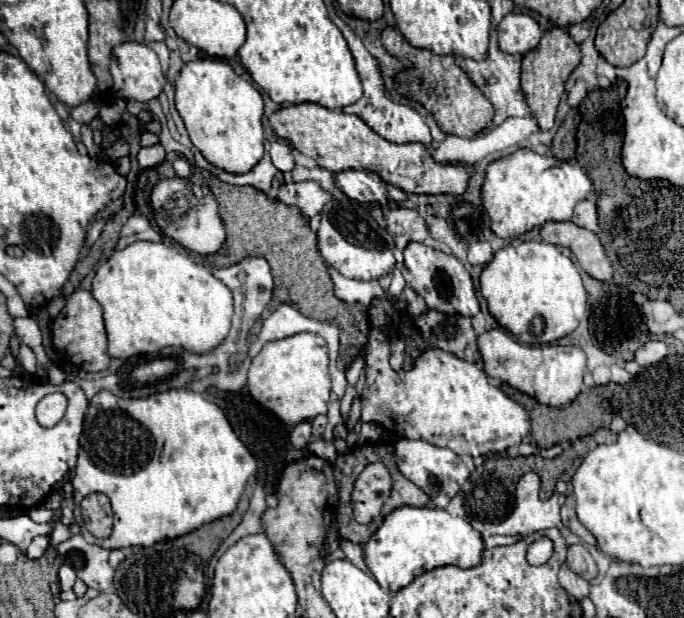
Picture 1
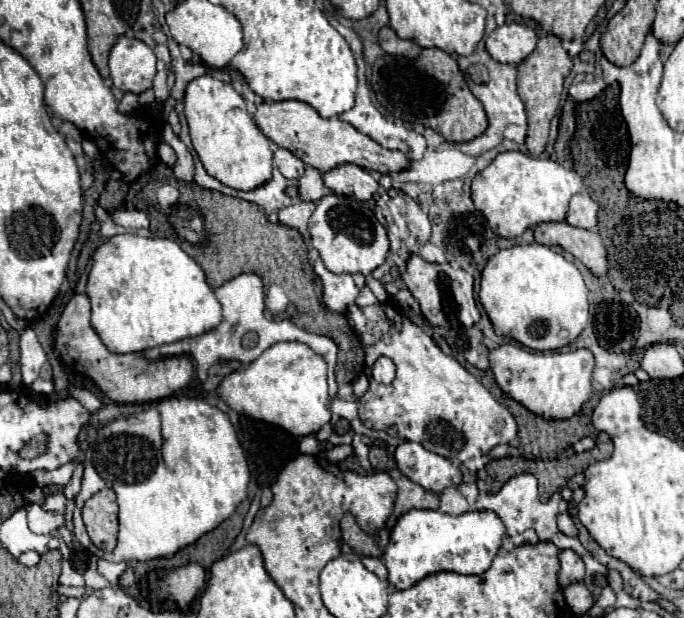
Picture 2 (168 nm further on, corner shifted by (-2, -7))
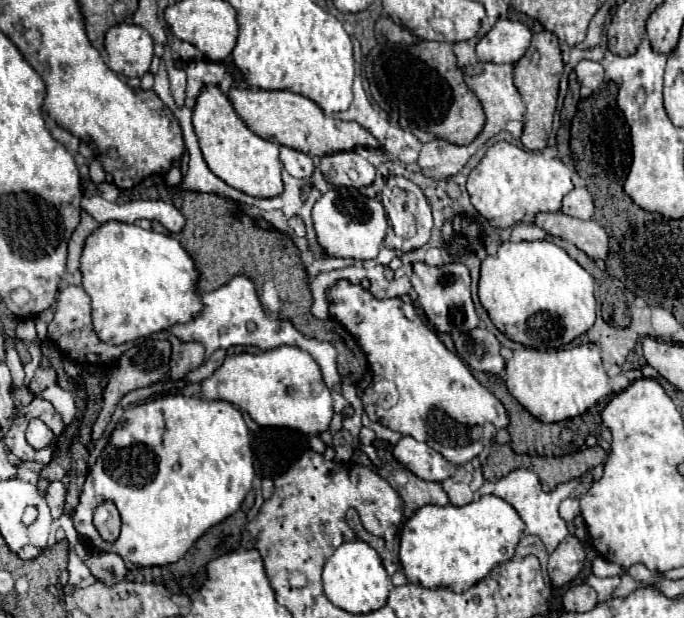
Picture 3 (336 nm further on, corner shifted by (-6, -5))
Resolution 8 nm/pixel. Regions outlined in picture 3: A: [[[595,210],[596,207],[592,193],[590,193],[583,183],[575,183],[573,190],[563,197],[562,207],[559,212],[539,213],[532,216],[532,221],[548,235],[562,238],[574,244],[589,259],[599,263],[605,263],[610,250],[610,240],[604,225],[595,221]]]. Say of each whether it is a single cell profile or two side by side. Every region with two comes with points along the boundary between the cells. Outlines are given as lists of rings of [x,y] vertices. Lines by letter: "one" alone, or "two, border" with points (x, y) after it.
A: two, border (559, 211), (580, 219), (593, 219)

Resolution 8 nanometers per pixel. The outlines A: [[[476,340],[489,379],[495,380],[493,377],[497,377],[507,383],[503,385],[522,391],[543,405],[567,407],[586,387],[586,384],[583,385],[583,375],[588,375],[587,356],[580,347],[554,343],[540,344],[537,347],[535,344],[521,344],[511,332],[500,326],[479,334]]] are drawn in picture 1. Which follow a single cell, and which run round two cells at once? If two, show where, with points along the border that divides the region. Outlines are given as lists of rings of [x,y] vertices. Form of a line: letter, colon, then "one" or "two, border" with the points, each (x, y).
A: one

